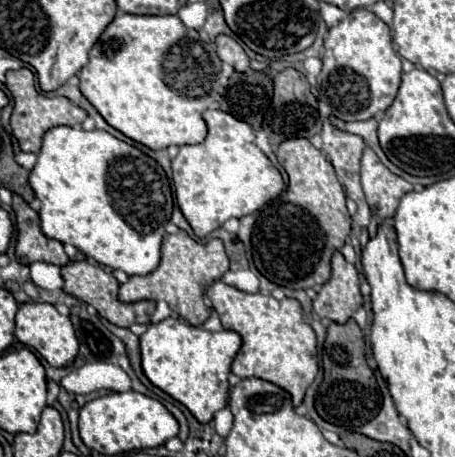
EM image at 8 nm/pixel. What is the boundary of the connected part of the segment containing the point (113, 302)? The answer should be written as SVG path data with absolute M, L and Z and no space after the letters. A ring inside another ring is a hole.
M73 261L65 267L61 267L61 275L65 279L63 291L69 295L75 295L83 301L87 301L89 305L93 305L101 317L105 317L109 323L115 323L119 327L131 327L133 323L149 323L151 315L155 311L155 301L137 301L137 303L121 303L117 297L119 291L119 283L113 277L111 271L105 271L99 265L91 265L87 261Z

